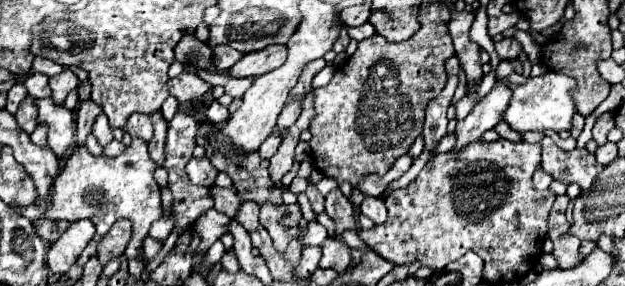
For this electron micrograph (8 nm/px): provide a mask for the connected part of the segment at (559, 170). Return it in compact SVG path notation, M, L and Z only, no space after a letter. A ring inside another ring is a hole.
M548 136L542 138L542 168L554 178L564 184L576 182L582 190L588 190L596 176L600 174L602 166L596 164L594 154L588 150L560 150Z

